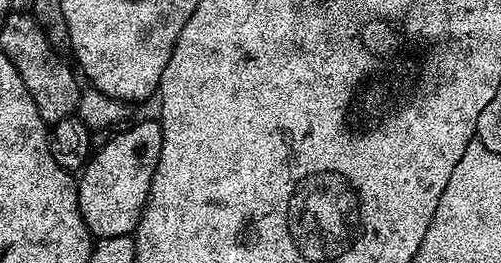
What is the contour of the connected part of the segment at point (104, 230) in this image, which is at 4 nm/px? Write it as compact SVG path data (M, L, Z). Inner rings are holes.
M157 119L132 125L125 127L130 129L114 132L109 142L90 156L79 174L79 211L94 238L132 234L141 222L141 212L145 210L151 183L155 179L155 167L159 163L159 151L163 147L163 131Z

